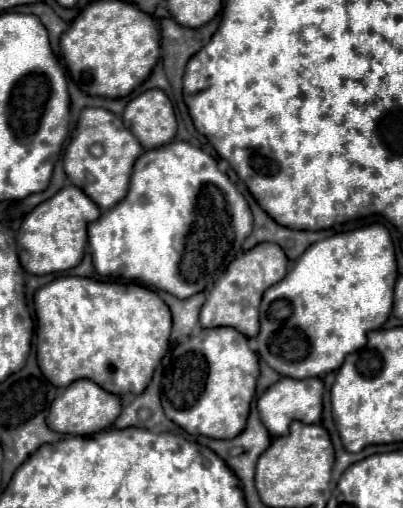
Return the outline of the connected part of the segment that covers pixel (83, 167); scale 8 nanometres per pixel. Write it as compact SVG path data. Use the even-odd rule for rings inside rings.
M84 108L76 124L76 136L72 138L64 154L64 170L68 180L74 186L82 188L82 192L86 192L98 204L100 210L108 210L114 204L118 204L122 196L126 196L132 164L140 154L142 154L142 146L138 144L134 134L126 130L118 114L106 108ZM92 144L102 146L104 150L102 156L90 154Z

